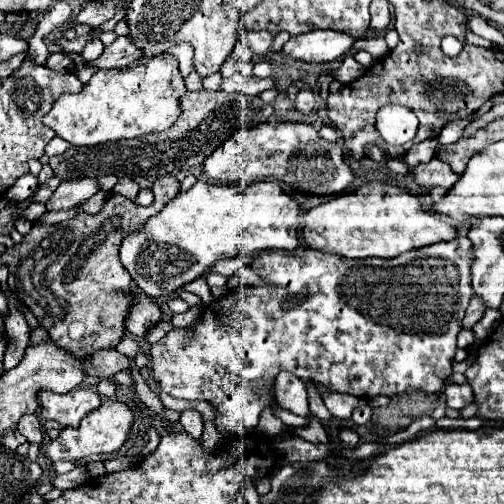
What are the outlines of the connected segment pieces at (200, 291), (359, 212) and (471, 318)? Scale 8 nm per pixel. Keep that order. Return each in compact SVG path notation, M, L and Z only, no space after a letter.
M200 276L200 278L192 280L192 282L188 282L188 284L184 286L184 290L198 294L198 296L204 300L204 304L210 304L210 302L214 300L214 298L212 298L212 294L210 294L208 284L206 284L206 280L204 280L204 276Z
M370 182L354 194L342 194L326 204L310 208L304 214L302 236L308 248L344 258L394 258L412 248L452 240L454 230L448 224L438 222L432 212L422 210L418 196L412 196L398 186Z
M474 298L470 300L470 306L468 306L466 316L464 316L464 320L462 320L462 328L464 328L464 330L470 330L470 328L482 318L484 312L478 312L478 304L480 304L478 300L474 300Z

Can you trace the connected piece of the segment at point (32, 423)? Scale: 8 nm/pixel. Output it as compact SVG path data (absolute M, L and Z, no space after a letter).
M34 414L22 416L22 420L16 424L16 428L22 436L26 436L26 440L30 444L42 444L42 428L40 428L38 416L34 416Z

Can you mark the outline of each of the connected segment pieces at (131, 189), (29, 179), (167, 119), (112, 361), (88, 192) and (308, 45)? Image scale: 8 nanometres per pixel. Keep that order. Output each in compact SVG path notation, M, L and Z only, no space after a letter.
M120 178L118 184L112 188L114 194L124 194L126 198L132 198L132 200L138 194L138 190L140 190L140 186L136 182L132 182L130 178Z
M32 174L20 176L20 178L6 190L6 198L8 198L10 202L22 202L22 200L30 198L36 188L38 188L36 176L32 176Z
M162 54L148 60L142 58L132 62L128 68L98 70L78 94L62 94L42 122L52 128L58 138L70 142L72 146L96 146L122 138L138 138L150 132L162 132L170 128L170 124L174 124L174 120L178 118L178 100L184 92L184 78L180 76L178 62L172 54Z
M98 350L90 360L86 360L83 365L84 372L88 376L98 376L98 378L112 378L120 370L130 368L130 360L122 356L120 352L112 350Z
M84 178L84 180L76 180L76 182L62 182L58 186L58 190L52 194L52 198L46 202L48 210L68 210L74 208L78 204L82 204L84 200L88 200L90 196L94 196L100 190L98 180L96 178Z
M314 30L310 34L290 38L282 54L302 62L332 62L352 50L354 36L338 30Z

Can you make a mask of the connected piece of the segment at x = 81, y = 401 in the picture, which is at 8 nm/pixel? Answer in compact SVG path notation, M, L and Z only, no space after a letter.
M74 388L66 394L44 390L38 392L38 404L42 410L42 418L78 428L80 420L100 406L100 396L86 388Z

